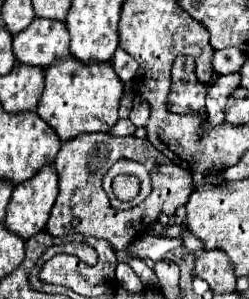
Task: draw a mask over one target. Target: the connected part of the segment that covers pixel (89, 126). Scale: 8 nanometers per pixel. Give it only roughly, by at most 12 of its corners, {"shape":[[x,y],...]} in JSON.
{"shape":[[110,63],[44,69],[38,101],[60,141],[110,131],[124,85]]}

